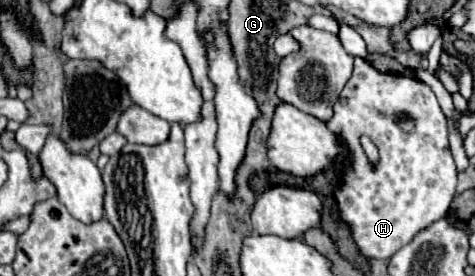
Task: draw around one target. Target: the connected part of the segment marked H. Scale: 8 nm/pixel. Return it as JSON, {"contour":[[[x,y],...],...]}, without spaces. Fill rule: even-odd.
{"contour":[[[355,58],[353,74],[333,104],[333,116],[325,124],[337,136],[337,142],[349,148],[349,154],[353,158],[351,164],[341,174],[341,180],[335,188],[335,200],[341,220],[349,226],[353,242],[367,260],[391,258],[397,250],[409,244],[421,230],[429,228],[433,222],[447,216],[449,204],[455,196],[457,168],[449,150],[445,114],[433,90],[425,82],[405,74],[379,72],[367,60]],[[403,118],[409,118],[415,124],[411,132],[405,132],[401,128]],[[361,134],[367,134],[379,150],[379,160],[375,164],[369,162],[359,144]]]}

